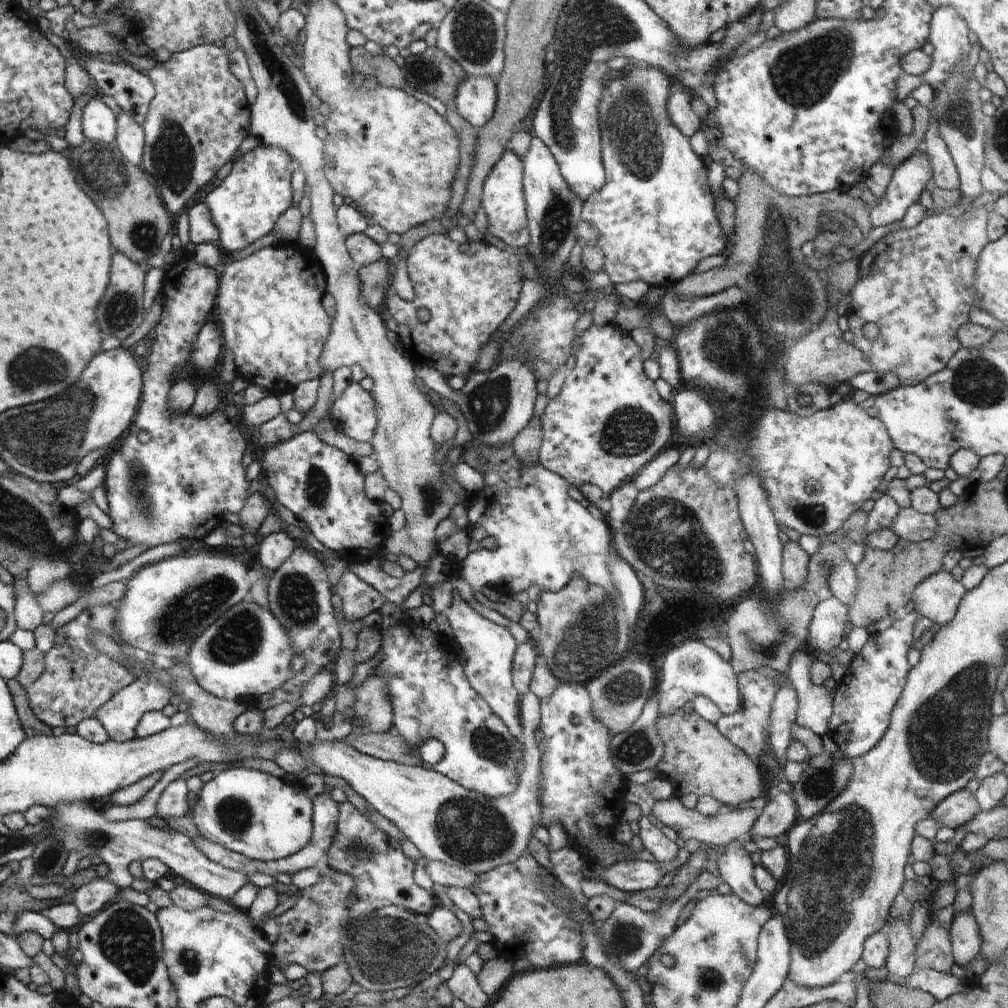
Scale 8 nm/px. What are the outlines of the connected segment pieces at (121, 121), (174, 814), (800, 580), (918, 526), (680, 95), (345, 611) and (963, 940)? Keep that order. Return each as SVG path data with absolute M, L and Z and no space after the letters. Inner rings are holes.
M124 109L116 116L116 124L115 143L131 163L139 165L145 149L145 134L142 125L138 124L138 121Z
M179 777L163 790L159 797L156 816L162 820L183 817L190 804L186 798L188 798L186 780Z
M789 540L783 544L781 571L784 589L796 590L805 583L809 562L810 556L798 545L798 542Z
M910 506L898 511L889 528L899 538L913 543L922 543L932 539L937 533L937 520L935 513L922 514Z
M678 85L676 90L671 90L671 95L667 102L667 113L670 120L689 139L702 126L702 120L698 118L692 111L692 107L690 107L691 101L692 99Z
M350 570L339 579L336 593L342 600L341 613L346 620L361 620L376 612L385 603L385 598Z
M972 910L956 912L948 929L951 932L951 947L956 964L964 967L980 956L982 939Z

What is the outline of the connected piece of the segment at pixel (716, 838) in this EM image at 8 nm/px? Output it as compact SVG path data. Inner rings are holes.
M673 796L663 801L656 801L653 804L651 817L658 825L666 825L673 828L682 840L699 840L705 844L712 846L725 847L729 842L738 838L742 840L748 839L753 824L756 822L757 814L753 808L734 810L734 812L726 812L726 814L716 814L713 817L707 817L700 814L696 809L688 809L680 803L678 797Z

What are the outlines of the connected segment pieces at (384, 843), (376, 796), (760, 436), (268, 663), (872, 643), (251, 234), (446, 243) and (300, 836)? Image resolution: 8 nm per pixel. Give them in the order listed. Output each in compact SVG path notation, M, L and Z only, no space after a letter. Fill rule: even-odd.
M352 804L339 807L336 840L323 863L356 879L355 896L373 909L398 906L417 915L429 915L434 908L433 893L420 888L413 879L415 861L404 855L400 843L360 814Z
M530 690L526 691L519 699L519 717L521 718L522 725L522 746L525 747L525 760L523 761L522 767L522 784L518 787L511 795L506 795L505 797L498 797L497 799L492 797L487 797L486 795L480 794L478 791L473 791L463 787L461 783L454 782L453 779L448 778L446 775L435 771L429 766L419 767L414 764L402 764L394 761L385 761L382 759L374 758L373 756L364 754L362 751L359 751L356 747L348 744L344 741L329 741L329 740L318 740L318 742L309 750L309 758L313 763L315 763L325 775L330 774L330 776L338 776L338 778L342 778L344 782L347 782L362 798L365 798L372 806L376 812L382 814L390 820L390 822L394 822L394 824L406 835L406 838L418 848L421 852L422 857L426 857L428 861L436 861L443 862L449 864L450 866L457 866L458 868L465 868L469 871L474 871L476 874L481 875L482 873L491 871L493 868L505 865L512 864L516 861L520 860L521 855L527 852L527 846L530 842L530 839L533 837L534 830L538 828L538 826L542 826L543 822L543 804L539 801L541 798L541 750L539 749L539 745L536 743L536 731L539 729L539 724L541 721L541 706L540 706L539 698Z
M840 401L830 408L815 412L809 417L800 417L788 410L768 408L762 412L751 435L751 456L744 457L739 453L728 453L723 448L714 448L705 462L708 474L721 484L733 488L735 478L746 469L754 467L760 475L762 486L767 492L768 502L773 510L776 522L792 528L801 534L818 536L832 534L849 517L849 514L860 509L872 492L883 482L884 474L890 468L890 452L893 442L887 434L886 427L878 418L872 418L867 409L854 402Z
M242 600L237 605L226 610L225 613L222 613L222 616L217 618L217 620L214 621L213 624L193 642L186 659L189 662L194 678L199 682L199 685L203 689L206 689L210 694L216 695L218 698L237 701L239 698L244 700L244 698L250 698L250 696L254 696L254 700L258 700L262 694L268 694L268 692L274 692L276 688L280 688L280 686L293 676L290 666L295 654L297 654L297 652L293 646L293 640L291 639L287 628L279 621L279 618L270 609L264 609L254 601L248 602Z
M914 609L895 619L886 630L870 634L862 650L853 656L847 666L842 682L836 686L829 734L847 757L863 757L885 735L892 709L911 669L907 654L910 648L917 645L912 630L921 618L921 614Z
M266 143L235 159L230 174L206 196L204 202L221 232L217 242L220 248L235 254L275 228L276 221L292 204L290 176L296 166L298 164L287 150Z
M431 234L419 240L409 252L407 271L414 288L415 297L410 300L401 298L392 286L387 290L386 308L398 325L397 336L406 357L416 364L426 364L437 370L445 378L468 376L470 368L478 360L480 348L490 340L492 332L510 316L516 306L522 288L520 258L514 247L498 250L488 241L457 243L448 234Z
M244 767L228 768L217 772L213 779L204 783L197 795L190 817L199 834L245 857L262 861L283 859L304 849L312 840L313 824L310 820L313 820L313 802L308 796L300 794L300 788L294 788L294 781L286 784L280 777L270 776L270 773Z

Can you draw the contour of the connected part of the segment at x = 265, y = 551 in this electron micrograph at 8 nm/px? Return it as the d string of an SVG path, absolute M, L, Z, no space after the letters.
M272 533L259 543L258 560L264 569L272 573L278 569L295 549L295 543L291 537L284 533Z

